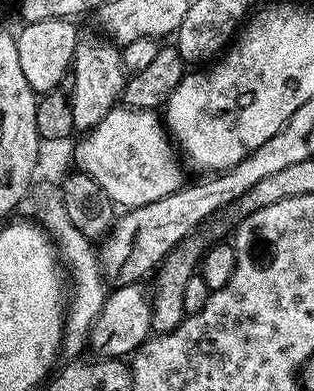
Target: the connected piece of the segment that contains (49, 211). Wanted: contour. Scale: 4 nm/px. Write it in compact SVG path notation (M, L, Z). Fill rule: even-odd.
M54 188L42 189L38 194L36 193L29 198L29 201L31 200L29 216L41 223L46 232L54 238L61 256L72 274L72 296L69 298L66 310L66 329L62 332L61 356L63 358L66 357L66 359L74 359L81 354L78 352L82 348L87 348L90 332L94 329L96 319L104 307L108 292L107 278L104 276L104 270L100 264L100 257L96 252L95 246L94 249L90 246L93 245L91 238L85 237L74 226L72 219L68 219L68 211L62 202L61 192Z

